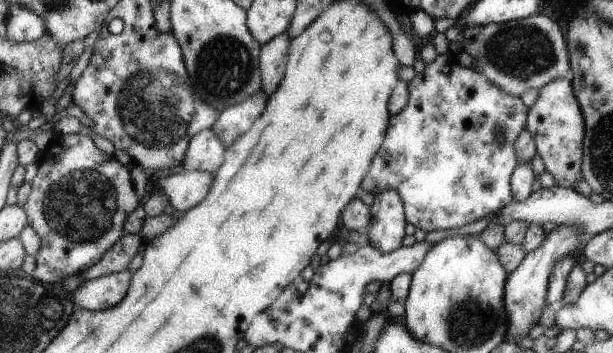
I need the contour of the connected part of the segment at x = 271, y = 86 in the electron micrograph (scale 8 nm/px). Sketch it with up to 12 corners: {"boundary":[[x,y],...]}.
{"boundary":[[288,31],[261,44],[262,88],[282,82],[291,48]]}

